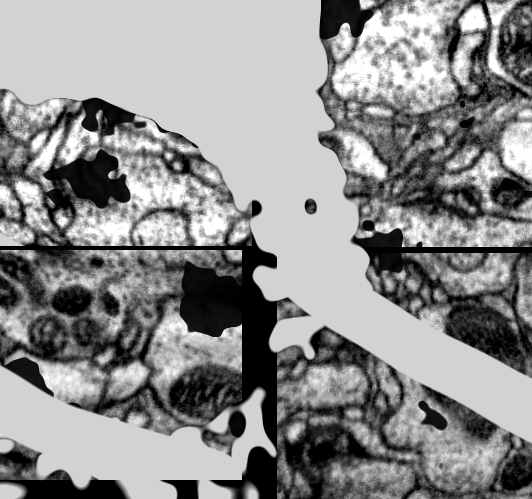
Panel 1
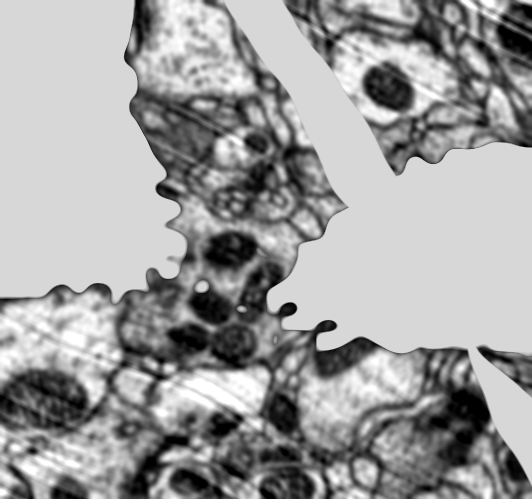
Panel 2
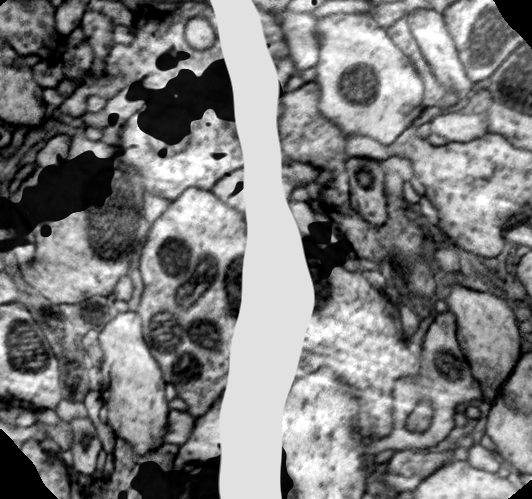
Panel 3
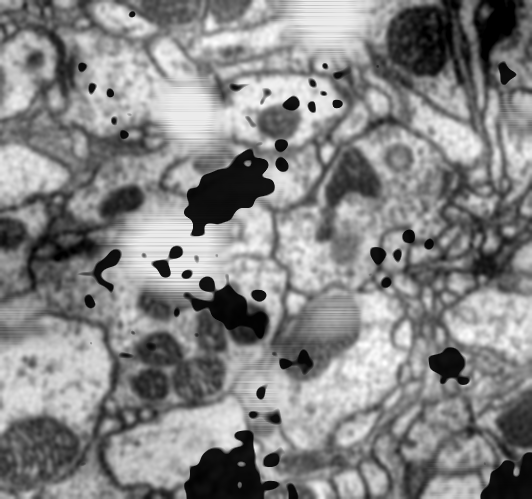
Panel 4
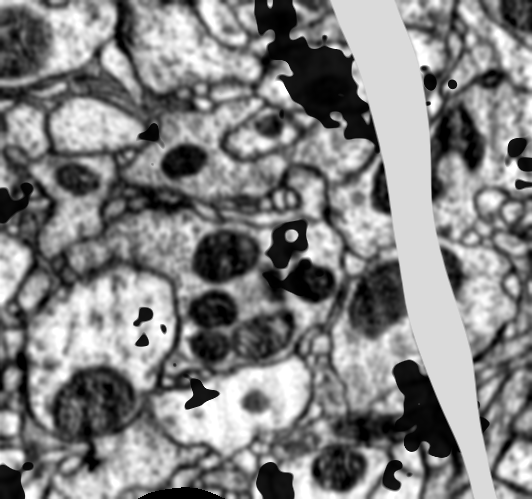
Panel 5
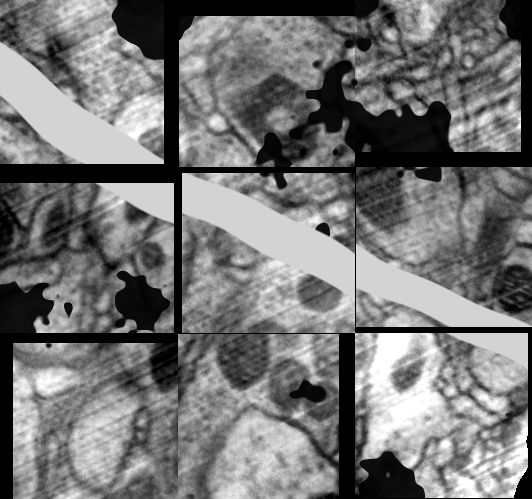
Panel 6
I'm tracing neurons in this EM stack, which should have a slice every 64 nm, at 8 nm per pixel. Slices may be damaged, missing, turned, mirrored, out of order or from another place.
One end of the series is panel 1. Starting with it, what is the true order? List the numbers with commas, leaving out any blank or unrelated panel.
1, 2, 3, 4, 5, 6

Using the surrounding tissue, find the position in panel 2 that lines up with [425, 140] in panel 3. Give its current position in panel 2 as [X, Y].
[261, 75]

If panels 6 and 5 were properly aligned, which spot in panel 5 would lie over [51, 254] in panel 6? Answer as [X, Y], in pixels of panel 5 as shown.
[243, 29]

